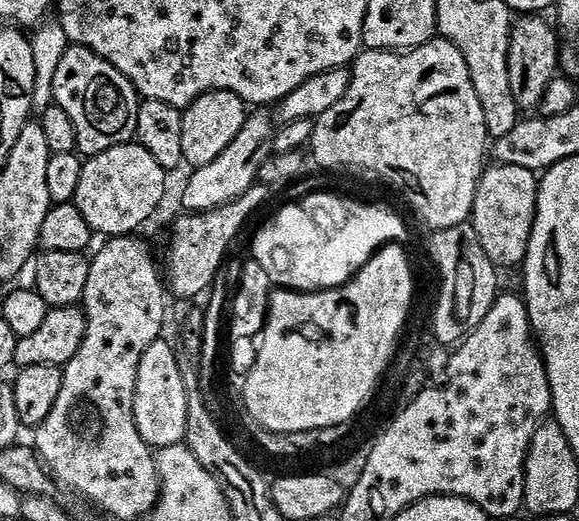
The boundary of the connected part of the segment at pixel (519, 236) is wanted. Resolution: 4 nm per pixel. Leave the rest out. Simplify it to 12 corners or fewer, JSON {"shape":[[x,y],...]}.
{"shape":[[495,164],[478,184],[472,224],[506,271],[526,260],[540,181]]}

